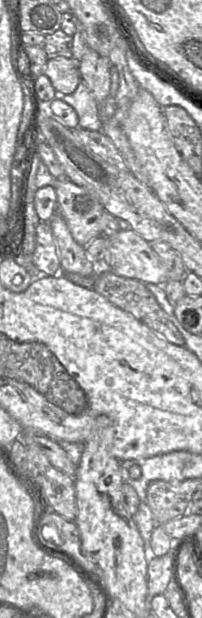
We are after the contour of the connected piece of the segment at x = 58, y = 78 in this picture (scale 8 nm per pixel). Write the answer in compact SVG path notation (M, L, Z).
M56 57L48 60L43 74L49 77L58 93L71 94L81 81L79 66L79 60L72 57Z

